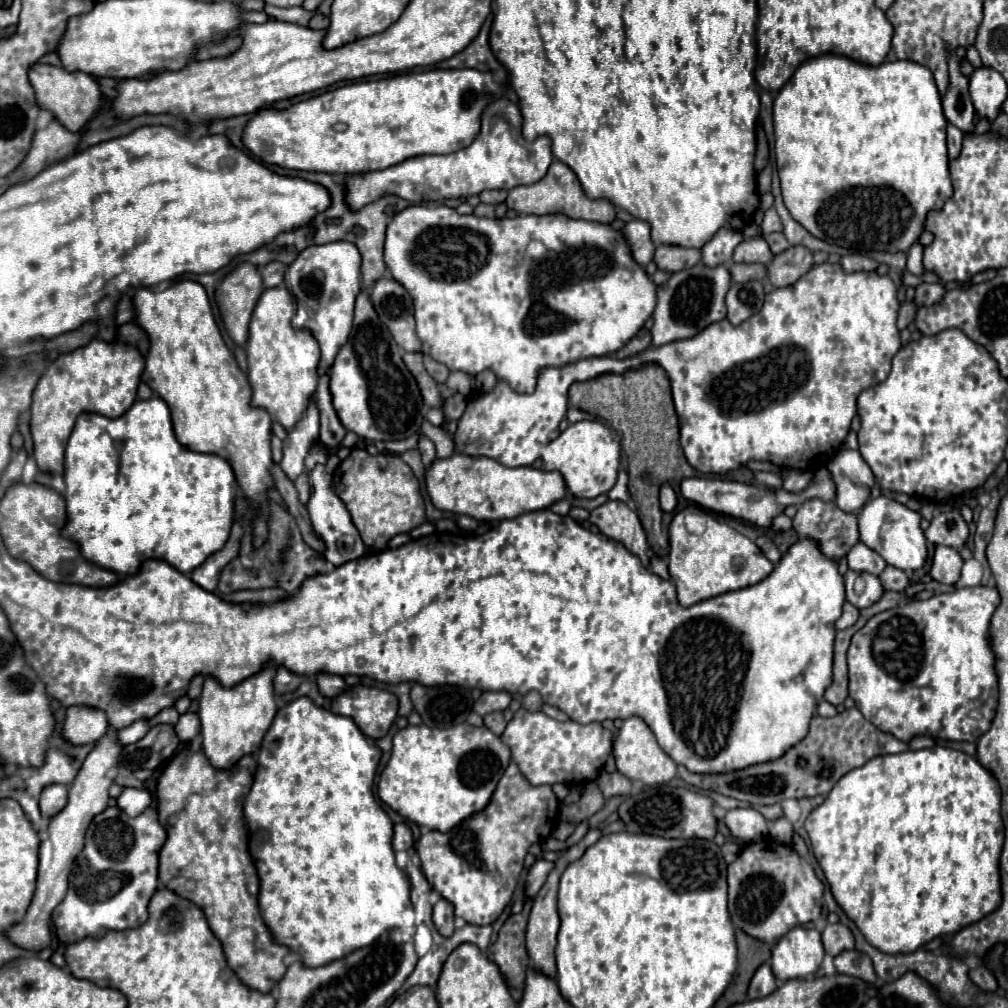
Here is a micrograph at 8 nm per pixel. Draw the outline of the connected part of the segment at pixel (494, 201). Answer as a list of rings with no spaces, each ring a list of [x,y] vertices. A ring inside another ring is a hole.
[[[482,191],[480,193],[480,201],[482,203],[490,203],[490,205],[498,205],[506,199],[506,191]]]

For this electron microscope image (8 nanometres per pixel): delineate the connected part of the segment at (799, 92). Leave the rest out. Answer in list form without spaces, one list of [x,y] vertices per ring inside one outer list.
[[[820,55],[814,59],[804,61],[790,81],[780,89],[778,97],[773,103],[774,125],[774,154],[775,163],[778,165],[780,185],[784,189],[784,205],[792,213],[792,217],[808,229],[814,237],[822,241],[834,243],[844,249],[852,249],[858,253],[864,251],[886,251],[886,253],[906,253],[922,235],[924,223],[930,211],[940,211],[952,195],[952,182],[948,173],[948,155],[946,155],[946,117],[942,111],[942,99],[936,89],[934,77],[928,67],[918,65],[914,61],[886,61],[878,67],[860,65],[852,59],[838,57],[838,55]]]

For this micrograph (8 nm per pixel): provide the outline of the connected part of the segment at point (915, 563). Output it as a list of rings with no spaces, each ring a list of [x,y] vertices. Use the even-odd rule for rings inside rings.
[[[880,495],[876,499],[870,499],[864,509],[858,515],[858,529],[860,529],[860,541],[880,553],[888,565],[894,565],[904,571],[920,569],[926,561],[926,537],[920,529],[922,515],[918,511],[908,509],[906,505],[898,503],[896,499],[890,499],[886,495]]]

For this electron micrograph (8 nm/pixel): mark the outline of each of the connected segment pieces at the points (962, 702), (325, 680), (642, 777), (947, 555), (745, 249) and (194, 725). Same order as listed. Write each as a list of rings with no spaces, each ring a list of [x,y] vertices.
[[[964,587],[954,593],[934,595],[926,601],[914,599],[884,613],[874,615],[854,637],[848,649],[850,697],[856,707],[878,729],[892,733],[900,741],[912,741],[918,735],[930,735],[946,741],[976,743],[992,723],[998,701],[994,675],[994,655],[988,645],[990,617],[1000,603],[1000,595],[990,587]]]
[[[320,673],[320,675],[316,677],[316,681],[318,681],[318,689],[320,689],[320,693],[322,693],[324,697],[338,697],[340,693],[348,691],[348,685],[346,685],[344,679],[338,677],[338,675]]]
[[[636,715],[624,719],[624,723],[618,731],[618,737],[614,741],[612,755],[614,755],[614,761],[616,761],[616,769],[622,775],[626,775],[632,781],[640,781],[644,785],[668,783],[676,775],[676,763],[660,749],[660,745],[656,743],[656,737],[650,731],[650,727]]]
[[[944,545],[936,547],[930,569],[932,579],[946,585],[954,585],[960,577],[960,569],[962,569],[962,557],[958,555],[956,549]]]
[[[762,237],[742,241],[734,251],[734,263],[762,263],[766,265],[772,259],[772,251]]]
[[[184,713],[184,715],[180,715],[180,721],[176,723],[174,729],[176,729],[178,739],[182,743],[188,743],[188,741],[192,741],[198,735],[198,731],[200,731],[200,719],[198,719],[196,713]]]

